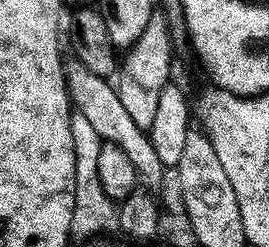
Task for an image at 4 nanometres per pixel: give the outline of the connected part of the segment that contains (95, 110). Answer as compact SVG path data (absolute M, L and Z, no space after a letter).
M70 57L65 60L64 70L66 72L66 90L70 92L71 104L86 118L96 129L96 133L105 142L116 145L128 157L128 161L134 166L137 178L147 188L154 189L154 186L162 179L164 166L156 151L152 147L149 134L143 131L132 121L124 109L123 103L118 96L118 88L110 79L101 79L92 73L92 69L84 69L79 59Z

